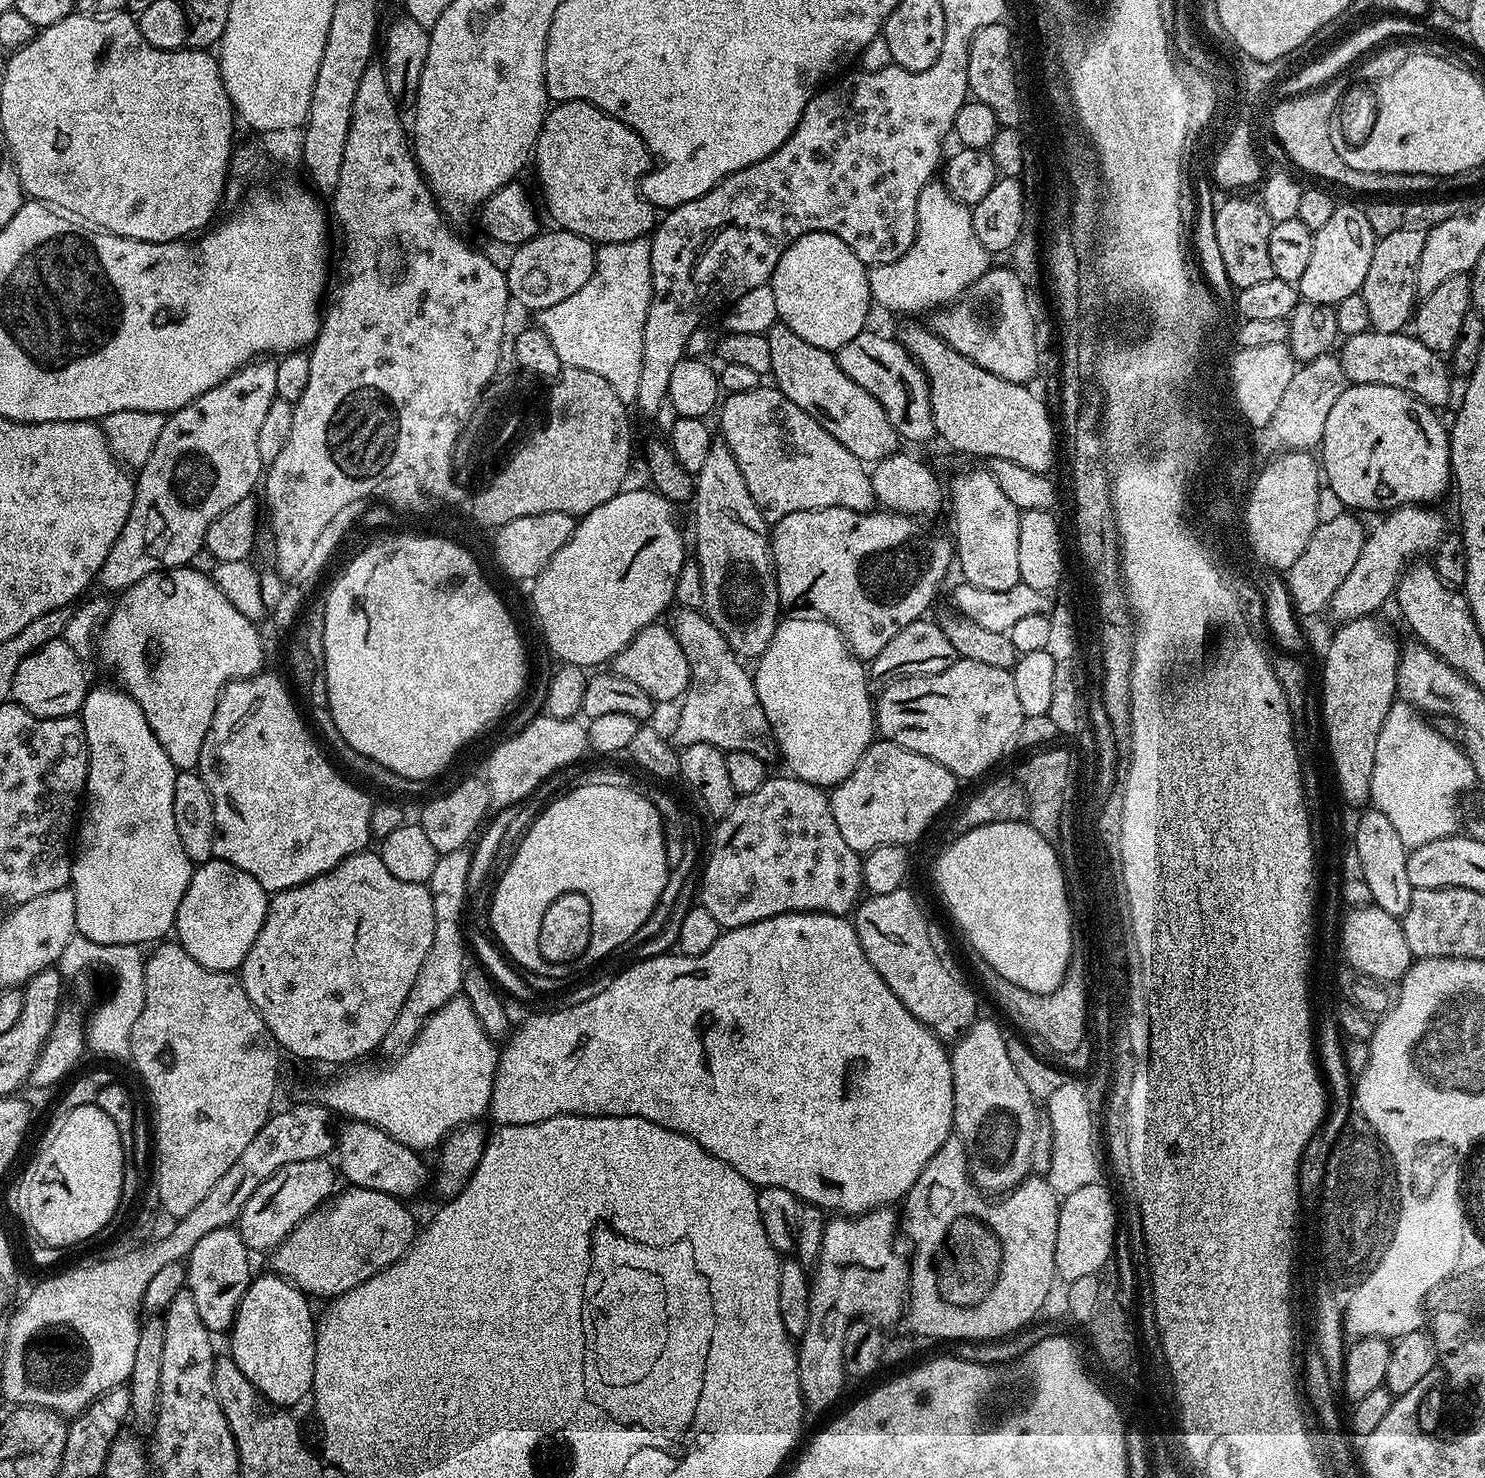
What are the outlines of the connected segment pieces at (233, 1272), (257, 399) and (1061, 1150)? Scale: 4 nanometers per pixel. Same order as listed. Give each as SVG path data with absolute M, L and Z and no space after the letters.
M235 1227L210 1230L198 1241L198 1246L186 1257L186 1288L198 1306L198 1318L209 1332L227 1333L231 1329L238 1306L254 1279L254 1271L248 1265L250 1250L244 1245Z
M257 358L165 419L161 436L135 479L136 496L130 500L132 509L129 512L127 509L122 530L100 567L98 584L105 588L105 593L119 594L152 572L191 565L194 554L204 547L210 522L230 510L234 502L242 502L242 498L257 491L262 480L258 434L266 419L266 410L270 410L270 402L278 399L275 373L275 359Z
M1092 1076L1090 1079L1082 1080L1080 1084L1066 1080L1047 1098L1046 1119L1052 1128L1052 1157L1046 1179L1049 1186L1056 1191L1057 1197L1074 1194L1074 1190L1082 1190L1082 1186L1090 1186L1101 1179L1100 1156L1096 1153L1096 1136L1092 1133L1093 1105L1086 1092L1095 1088L1100 1093L1105 1093L1109 1084L1109 1079L1106 1080L1102 1076Z

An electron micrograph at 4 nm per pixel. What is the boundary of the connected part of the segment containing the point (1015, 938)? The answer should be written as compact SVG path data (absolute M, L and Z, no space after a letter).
M1019 819L999 820L993 824L983 824L969 832L959 833L955 839L956 841L936 860L936 888L940 891L940 896L944 899L944 904L948 907L953 922L960 927L961 934L968 939L969 946L977 952L976 956L979 959L989 963L1002 978L1006 978L1008 982L1017 984L1026 991L1033 992L1036 995L1050 995L1052 991L1058 990L1071 960L1072 908L1069 904L1064 868L1060 863L1060 857L1057 855L1056 848L1053 847L1053 843L1042 836L1039 828L1033 828L1031 824L1021 822Z

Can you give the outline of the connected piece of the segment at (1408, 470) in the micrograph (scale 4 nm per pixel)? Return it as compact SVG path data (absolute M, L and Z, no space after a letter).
M1349 383L1344 392L1338 394L1338 402L1331 407L1318 445L1318 460L1327 491L1329 488L1344 503L1341 505L1345 509L1361 513L1383 513L1401 504L1427 505L1436 502L1447 490L1448 484L1450 488L1452 480L1452 463L1448 453L1450 432L1436 415L1430 405L1423 404L1406 390L1381 384Z

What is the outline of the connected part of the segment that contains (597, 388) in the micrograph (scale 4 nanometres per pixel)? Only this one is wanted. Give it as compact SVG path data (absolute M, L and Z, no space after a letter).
M565 367L556 377L559 388L555 389L552 408L552 427L528 448L528 452L520 452L516 464L476 500L477 525L485 524L489 530L500 528L506 522L514 522L514 518L526 518L534 514L561 512L577 518L585 516L590 510L602 506L602 502L610 502L625 487L624 479L632 468L632 424L628 421L629 405L602 378L602 374L594 374L585 368Z

